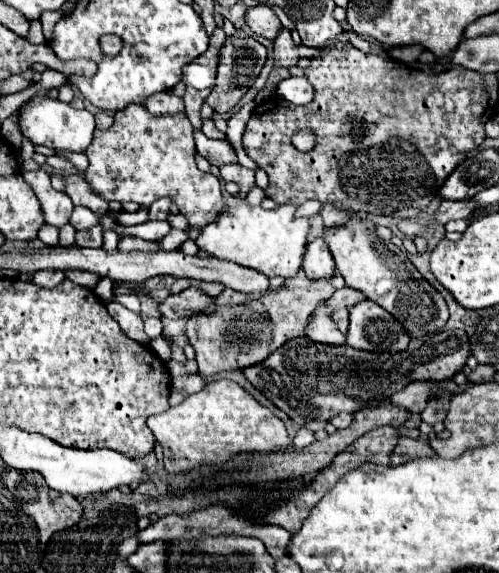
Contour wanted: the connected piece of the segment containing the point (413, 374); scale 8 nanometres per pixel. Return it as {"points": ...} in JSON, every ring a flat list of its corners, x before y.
{"points":[[443,330,433,336,429,336,419,350,403,350,403,352,367,352,357,350,351,346,323,346,319,342,313,342,307,336,293,338,285,342,279,350,275,350,265,362,245,368,247,380,263,392,277,408,281,408,293,422,303,426,309,420,331,420,339,412,357,412,363,408,377,408,381,402,387,402,395,392,403,390,409,382,425,382,425,380,447,380,453,378,455,372,459,372,465,366,469,350,469,338,463,330]]}

